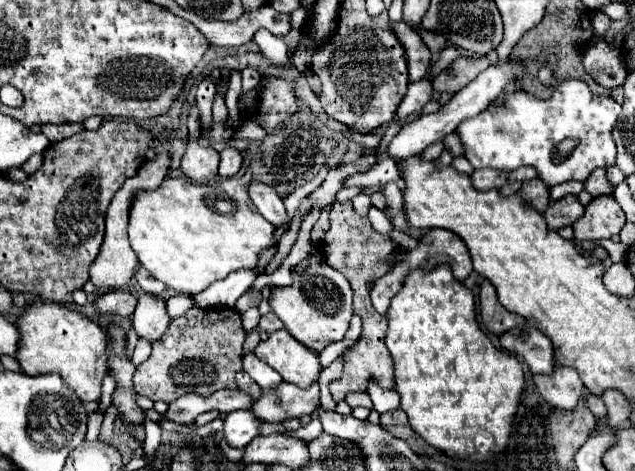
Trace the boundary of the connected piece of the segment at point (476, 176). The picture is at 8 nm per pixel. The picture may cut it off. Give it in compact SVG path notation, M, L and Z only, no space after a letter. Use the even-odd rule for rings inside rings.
M481 168L481 170L475 170L471 174L471 178L473 178L475 188L489 190L489 188L501 188L507 182L509 172L497 172L493 168Z

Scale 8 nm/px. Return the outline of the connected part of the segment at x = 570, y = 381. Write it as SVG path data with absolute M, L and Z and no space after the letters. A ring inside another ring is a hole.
M557 364L551 376L535 376L539 394L555 408L573 410L583 396L583 382L575 368Z

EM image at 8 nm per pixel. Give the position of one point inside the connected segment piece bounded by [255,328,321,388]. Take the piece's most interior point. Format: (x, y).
(299, 365)

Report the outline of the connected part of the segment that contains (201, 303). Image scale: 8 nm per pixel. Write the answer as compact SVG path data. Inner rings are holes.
M239 270L231 272L225 280L209 286L207 290L193 296L195 308L209 310L209 308L233 308L237 298L253 284L257 270Z

